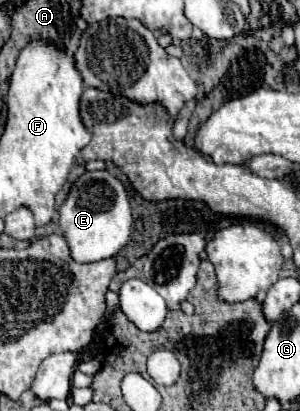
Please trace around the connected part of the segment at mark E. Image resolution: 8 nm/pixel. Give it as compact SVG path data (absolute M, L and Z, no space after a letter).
M85 171L71 187L59 209L59 227L67 239L71 259L77 263L93 263L115 257L129 241L133 217L123 183L109 171Z

